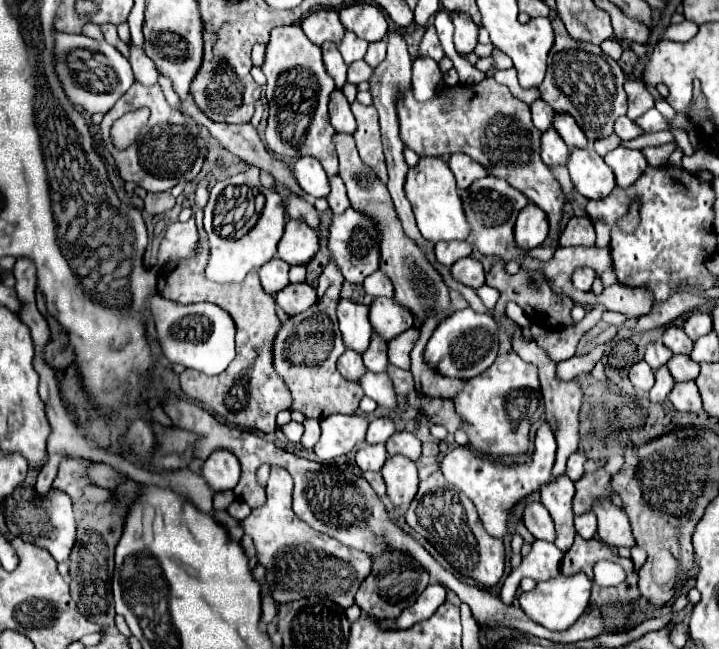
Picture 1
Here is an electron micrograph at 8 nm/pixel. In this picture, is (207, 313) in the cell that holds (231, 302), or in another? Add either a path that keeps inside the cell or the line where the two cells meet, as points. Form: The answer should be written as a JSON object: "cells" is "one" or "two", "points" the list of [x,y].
{"cells":"two","points":[[157,292],[160,296],[172,300],[172,302],[178,302],[178,304],[210,303],[226,310],[237,328],[235,335],[236,355],[232,362]]}

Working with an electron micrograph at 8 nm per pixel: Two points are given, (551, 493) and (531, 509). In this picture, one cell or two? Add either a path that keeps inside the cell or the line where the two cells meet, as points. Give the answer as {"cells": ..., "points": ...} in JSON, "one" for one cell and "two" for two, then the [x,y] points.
{"cells":"two","points":[[541,501],[548,509],[555,524],[556,541],[554,543]]}

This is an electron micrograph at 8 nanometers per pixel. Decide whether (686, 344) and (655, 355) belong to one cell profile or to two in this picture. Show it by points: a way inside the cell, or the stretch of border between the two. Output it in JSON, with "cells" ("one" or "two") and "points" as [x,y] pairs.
{"cells":"two","points":[[659,339],[663,341],[664,346],[672,350],[672,352],[675,355]]}

